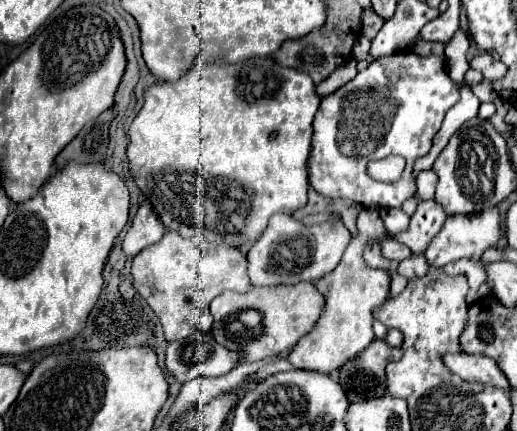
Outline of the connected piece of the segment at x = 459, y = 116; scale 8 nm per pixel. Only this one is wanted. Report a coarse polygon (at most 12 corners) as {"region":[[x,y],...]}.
{"region":[[468,87],[446,113],[430,153],[414,169],[430,169],[436,155],[464,121],[478,115],[480,101]]}

